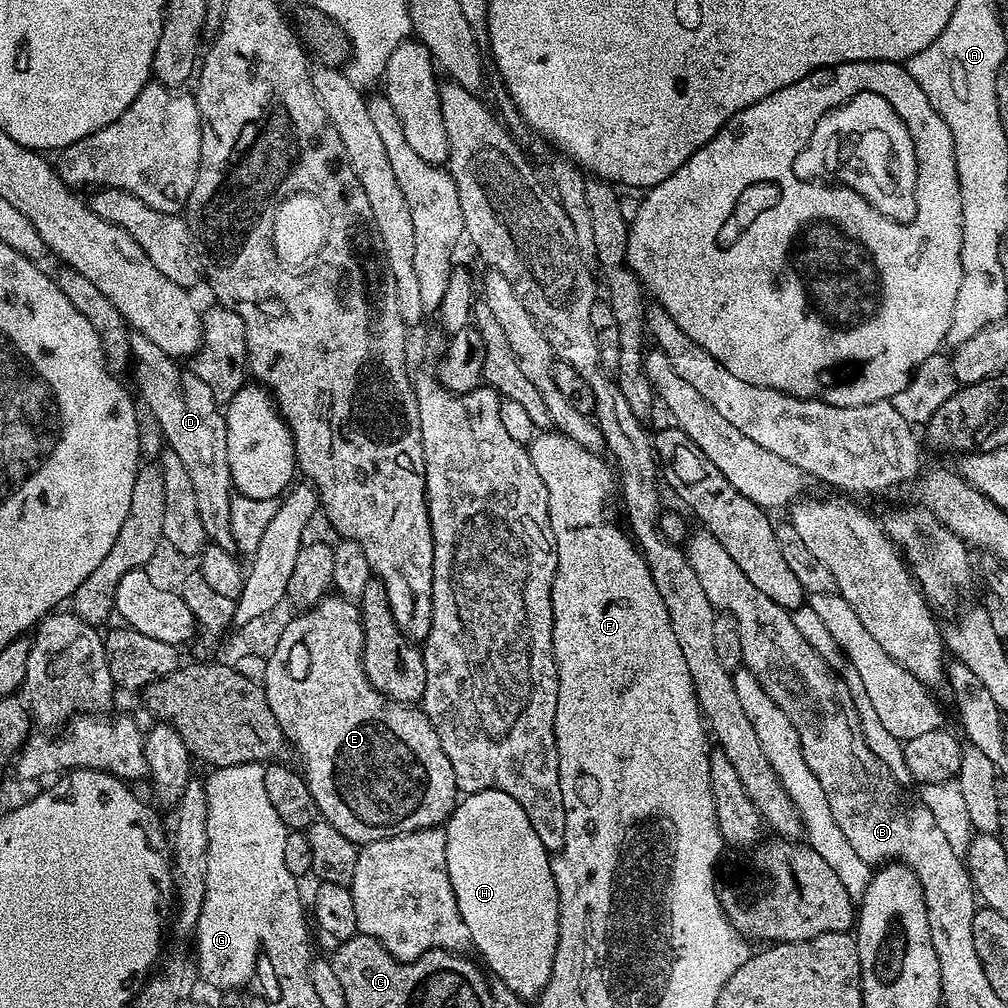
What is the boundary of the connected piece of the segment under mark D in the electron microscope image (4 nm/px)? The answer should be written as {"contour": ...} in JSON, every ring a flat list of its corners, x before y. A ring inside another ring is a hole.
{"contour":[[133,331,130,335,130,350,132,351,132,359,131,359,131,368,130,372,133,372,136,375,136,388,135,391,138,393,140,391,139,399,142,401,144,399,144,404,146,407,152,411,152,416,154,419,160,423,160,432,162,435,168,439,167,447,174,454,178,454,178,458,182,458,182,463,186,466,186,471,190,473,190,483,194,485,194,494,198,501,198,513,199,517,202,518,202,525,205,526,205,534,207,539,211,541,213,544,220,545,221,548,228,550,233,547,232,541,232,531,230,530,230,506,232,505,232,497,234,495,234,489,232,487,232,475,230,474,230,458,226,454,226,422,224,421,224,413,223,411,218,410,216,412,216,408,211,404,211,400,214,399,214,393,210,385,206,382,202,382,202,378,198,378,191,372,187,367,179,368,177,361,173,359,173,357,168,356,166,354,166,350,161,350,158,346,154,346,154,342,150,342,150,338,146,338,141,334,141,332]]}

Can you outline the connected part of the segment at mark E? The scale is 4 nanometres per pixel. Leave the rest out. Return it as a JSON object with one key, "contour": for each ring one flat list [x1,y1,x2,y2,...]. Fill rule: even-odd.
{"contour":[[329,594,319,600,313,608,293,615,292,621,278,641,274,652,266,659,266,674,263,678,266,702,270,702,270,710,274,710,274,718,278,718,278,726,282,726,282,734,289,745,296,747,300,760,304,763,302,775,310,786,310,794,314,794,314,802,318,802,321,817,327,820,334,830,346,834,350,842,358,846,378,842,382,838,394,838,402,834,410,834,418,830,441,827,451,816,458,803,458,789,454,782,454,769,450,767,450,758,446,758,446,750,442,750,442,742,438,742,438,734,428,721,428,715,419,707,391,700,386,694,374,690,374,686,364,673,364,631,360,621,360,609,346,596]]}

